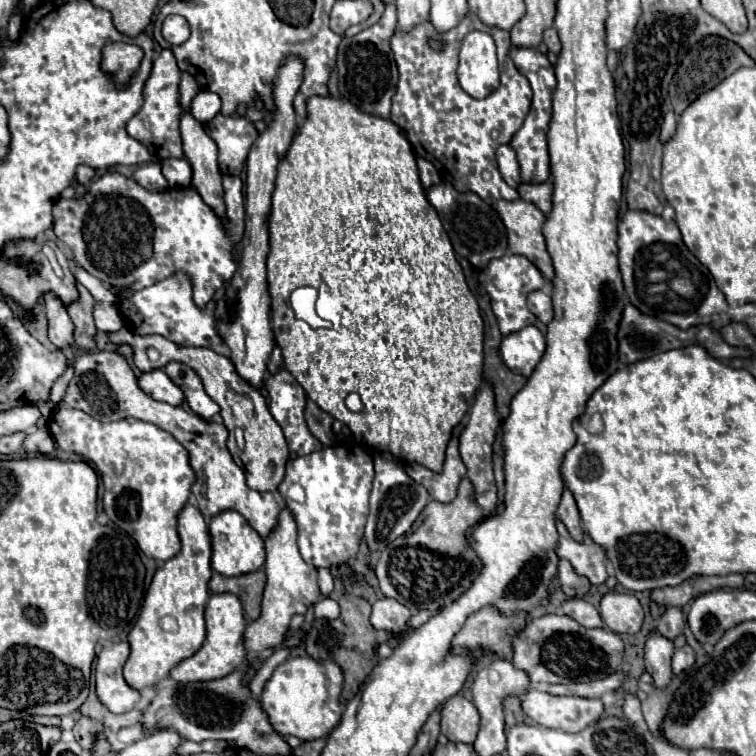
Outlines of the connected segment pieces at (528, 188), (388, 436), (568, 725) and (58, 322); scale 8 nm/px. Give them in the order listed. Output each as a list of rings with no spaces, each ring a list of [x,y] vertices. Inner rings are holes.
[[[542,182],[542,184],[520,184],[518,192],[520,198],[526,202],[536,204],[544,214],[552,210],[552,182]]]
[[[314,96],[308,100],[308,118],[304,120],[302,128],[292,140],[292,146],[284,160],[280,160],[278,176],[276,176],[276,190],[272,194],[272,212],[270,212],[270,254],[268,254],[268,286],[272,296],[272,324],[274,324],[274,338],[276,344],[282,348],[284,368],[298,380],[304,392],[328,414],[336,420],[344,422],[358,444],[381,452],[388,452],[400,460],[416,462],[432,472],[440,472],[446,446],[452,438],[452,430],[462,422],[466,416],[474,392],[482,384],[482,334],[484,322],[478,312],[478,302],[470,292],[462,268],[454,256],[452,244],[448,234],[444,232],[436,210],[428,204],[424,188],[418,178],[416,160],[406,140],[404,132],[390,120],[382,120],[372,114],[360,112],[348,100],[336,100],[332,96]],[[298,286],[312,286],[318,290],[318,312],[324,320],[332,322],[332,330],[314,330],[308,324],[298,324],[296,316],[292,316],[290,308],[290,294]],[[350,392],[358,392],[364,402],[362,414],[352,414],[344,406],[344,398]]]
[[[534,688],[522,696],[522,708],[534,722],[564,732],[580,732],[604,714],[604,704],[600,698],[588,700],[574,696],[552,696]]]
[[[46,292],[44,304],[48,318],[48,338],[56,348],[64,350],[74,342],[74,324],[66,312],[66,306],[58,300],[56,294]]]

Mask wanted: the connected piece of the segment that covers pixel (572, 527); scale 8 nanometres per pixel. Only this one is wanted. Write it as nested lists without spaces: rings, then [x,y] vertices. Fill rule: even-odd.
[[[564,488],[564,492],[562,492],[560,504],[558,504],[558,518],[566,524],[570,536],[574,540],[582,542],[584,530],[580,526],[580,514],[578,514],[578,508],[576,508],[576,500],[574,500],[574,496],[572,496],[572,492],[568,488]]]

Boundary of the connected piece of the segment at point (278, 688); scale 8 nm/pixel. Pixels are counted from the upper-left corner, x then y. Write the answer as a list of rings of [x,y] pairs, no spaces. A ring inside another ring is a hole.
[[[288,658],[274,670],[272,678],[266,682],[260,702],[270,716],[270,724],[280,736],[292,734],[300,740],[326,738],[342,718],[342,682],[342,670],[334,660],[316,662],[312,658]]]

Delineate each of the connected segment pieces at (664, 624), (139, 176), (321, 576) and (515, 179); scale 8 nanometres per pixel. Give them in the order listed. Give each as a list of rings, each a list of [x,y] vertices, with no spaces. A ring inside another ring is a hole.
[[[666,608],[664,614],[658,620],[658,632],[670,640],[674,640],[678,634],[682,634],[684,628],[684,616],[680,608]]]
[[[148,162],[148,164],[138,166],[132,172],[132,178],[142,188],[148,188],[148,192],[164,192],[168,188],[168,182],[166,182],[166,178],[160,172],[160,164],[158,162]]]
[[[320,568],[320,570],[318,570],[318,588],[320,588],[320,594],[322,594],[324,598],[332,592],[334,580],[332,580],[328,568]]]
[[[502,144],[496,150],[496,160],[498,160],[498,170],[502,174],[502,178],[516,188],[520,184],[520,164],[516,160],[516,152],[510,144]]]

